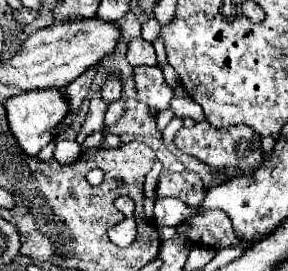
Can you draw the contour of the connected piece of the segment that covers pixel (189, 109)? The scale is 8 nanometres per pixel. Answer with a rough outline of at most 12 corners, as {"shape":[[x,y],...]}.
{"shape":[[174,97],[176,117],[206,121],[202,107],[190,97]]}

